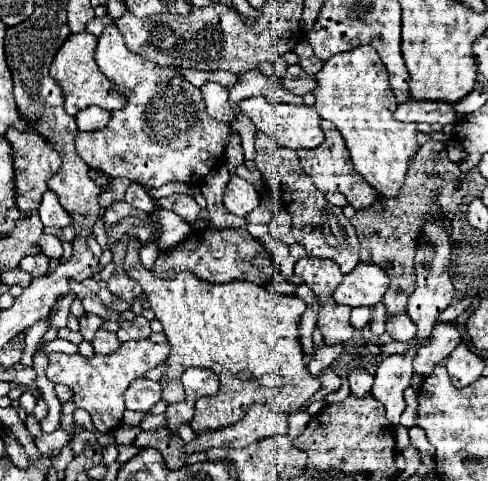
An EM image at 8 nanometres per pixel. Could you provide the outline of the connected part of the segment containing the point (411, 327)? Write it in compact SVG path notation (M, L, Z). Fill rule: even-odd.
M401 312L401 314L395 314L395 316L387 316L387 334L393 338L393 340L399 340L399 342L407 342L411 338L415 338L415 324L411 322L411 318Z

